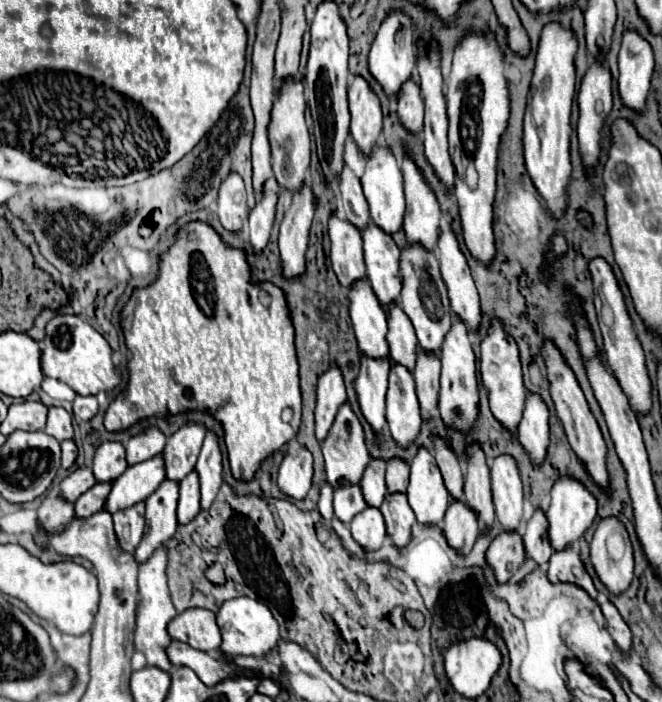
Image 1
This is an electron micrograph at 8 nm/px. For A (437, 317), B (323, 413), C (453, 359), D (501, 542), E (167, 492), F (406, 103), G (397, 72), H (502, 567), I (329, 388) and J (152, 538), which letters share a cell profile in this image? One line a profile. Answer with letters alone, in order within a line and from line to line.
A
B I
C
D H
E J
F
G

